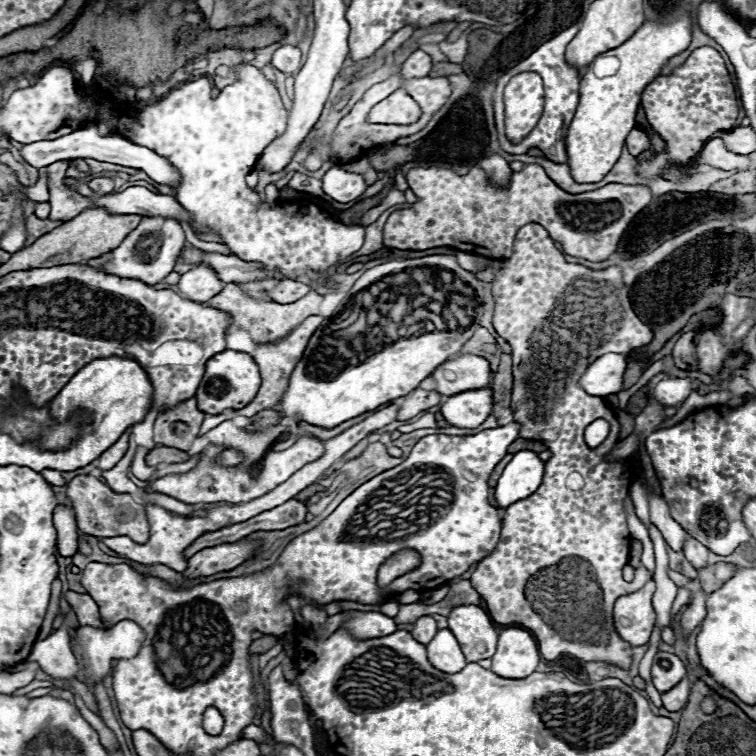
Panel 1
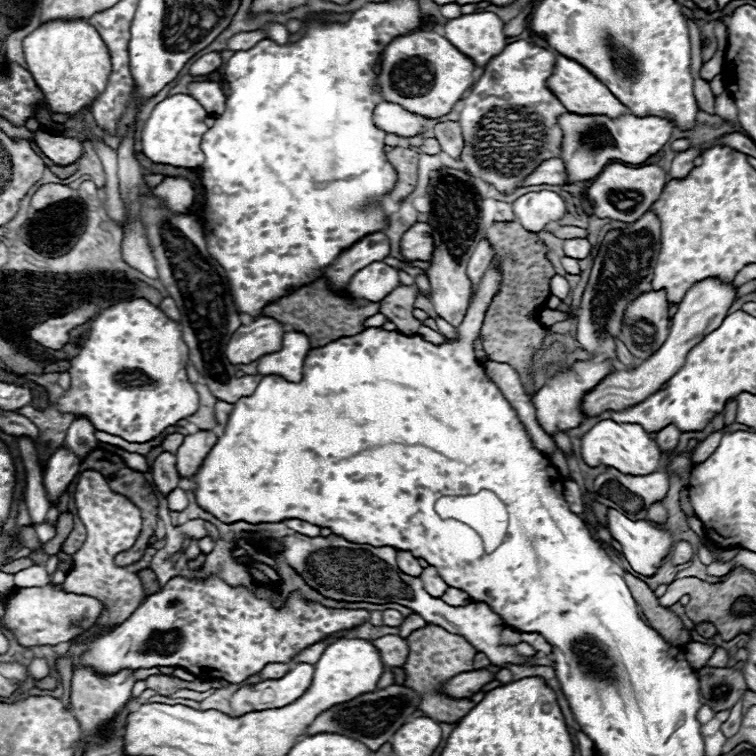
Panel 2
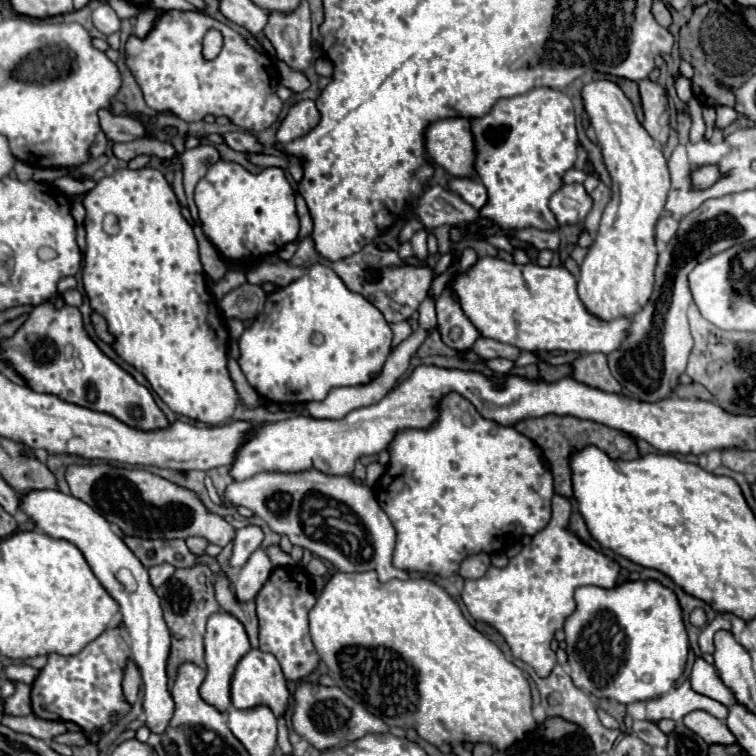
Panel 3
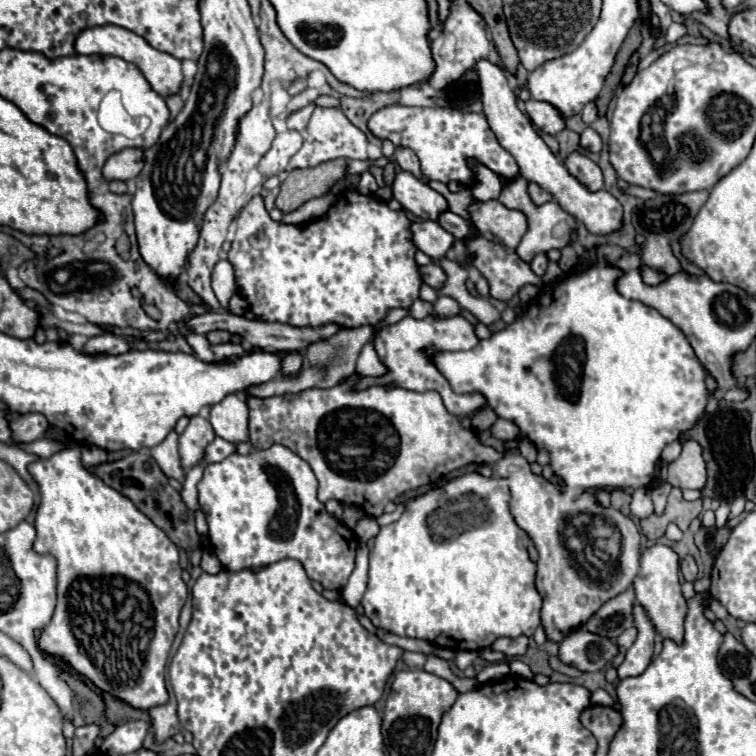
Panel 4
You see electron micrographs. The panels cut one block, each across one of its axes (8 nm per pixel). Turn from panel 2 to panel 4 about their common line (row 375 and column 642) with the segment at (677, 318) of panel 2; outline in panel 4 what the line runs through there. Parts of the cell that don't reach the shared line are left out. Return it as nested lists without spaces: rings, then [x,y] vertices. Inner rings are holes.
[[[640,604],[634,606],[634,618],[636,618],[634,626],[638,628],[638,638],[626,652],[624,662],[618,666],[620,680],[624,680],[628,676],[640,676],[640,672],[644,672],[644,668],[648,668],[648,664],[652,662],[656,630]]]

